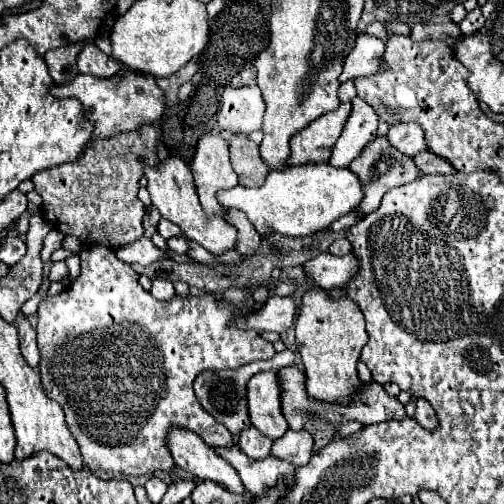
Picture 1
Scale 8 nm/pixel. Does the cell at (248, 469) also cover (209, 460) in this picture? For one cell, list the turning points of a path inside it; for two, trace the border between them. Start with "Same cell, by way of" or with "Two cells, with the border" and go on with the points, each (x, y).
Two cells, with the border (216, 449), (216, 452), (235, 468), (250, 494)

